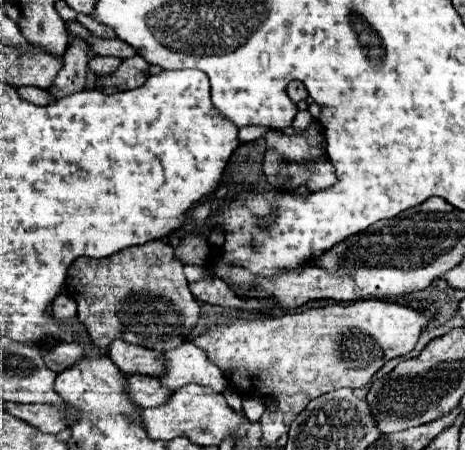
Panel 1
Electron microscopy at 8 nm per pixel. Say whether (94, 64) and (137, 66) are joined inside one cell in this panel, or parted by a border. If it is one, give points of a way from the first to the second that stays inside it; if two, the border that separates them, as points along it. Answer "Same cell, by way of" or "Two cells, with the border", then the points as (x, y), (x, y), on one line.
Two cells, with the border (96, 76), (114, 73), (123, 64), (124, 60)

